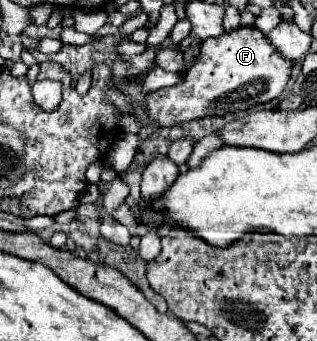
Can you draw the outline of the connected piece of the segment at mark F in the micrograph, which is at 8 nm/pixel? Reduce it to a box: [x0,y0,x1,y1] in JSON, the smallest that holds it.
[148,28,292,126]

